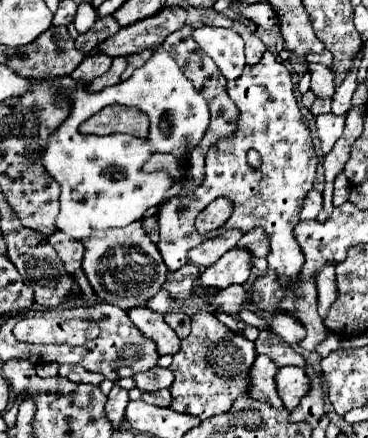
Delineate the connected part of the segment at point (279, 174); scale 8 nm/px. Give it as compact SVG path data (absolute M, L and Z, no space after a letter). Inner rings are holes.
M266 51L256 65L246 65L238 79L228 81L228 95L240 111L238 129L230 135L230 139L216 141L214 147L208 149L206 179L198 189L188 197L172 197L160 207L158 249L170 271L186 265L188 251L194 245L210 239L208 233L200 235L196 231L196 215L216 197L226 197L232 201L234 211L226 225L214 231L214 235L220 235L226 229L240 229L242 233L248 233L254 227L262 227L270 239L268 269L278 271L282 285L294 285L300 275L304 257L298 249L298 243L294 241L292 231L300 221L302 201L314 185L318 165L308 123L300 115L288 69L270 51ZM250 149L256 149L262 155L260 169L252 169L248 165L246 153Z

